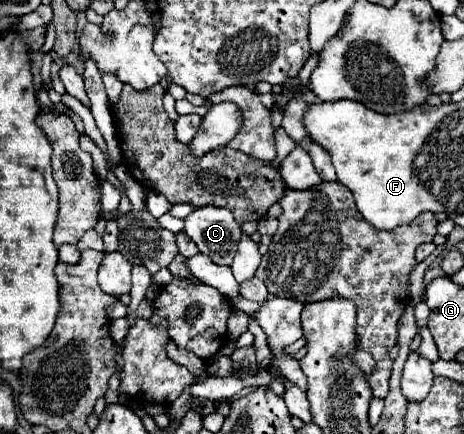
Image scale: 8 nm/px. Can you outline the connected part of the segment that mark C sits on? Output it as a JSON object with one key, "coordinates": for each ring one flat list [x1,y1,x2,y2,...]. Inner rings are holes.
{"coordinates":[[202,206,186,218,186,234,212,262,230,266,242,230,228,208]]}

